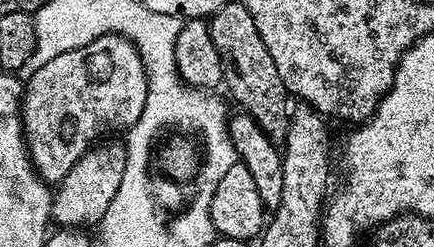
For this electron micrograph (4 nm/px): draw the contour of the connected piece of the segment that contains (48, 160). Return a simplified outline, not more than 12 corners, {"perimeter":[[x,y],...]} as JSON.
{"perimeter":[[103,33],[31,70],[32,165],[60,182],[146,107],[136,45]]}

